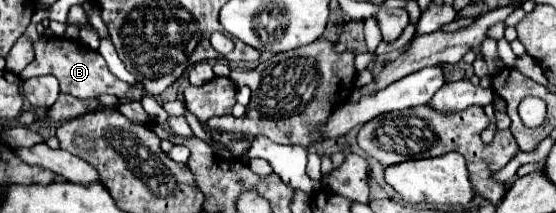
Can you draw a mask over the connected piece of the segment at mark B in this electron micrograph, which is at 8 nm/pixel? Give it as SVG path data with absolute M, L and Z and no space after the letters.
M39 37L35 43L35 61L29 63L21 73L19 77L25 81L25 79L31 79L35 75L53 75L59 79L59 87L61 87L61 93L69 93L77 99L89 99L89 97L97 97L101 93L111 93L115 97L123 97L131 85L125 83L125 81L119 81L107 67L105 59L101 57L101 53L89 49L85 43L81 41L69 41L67 37Z

